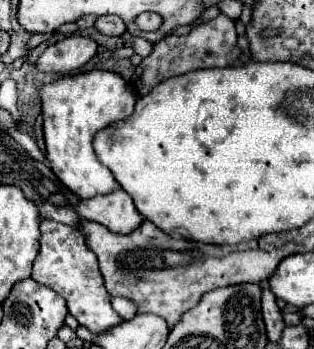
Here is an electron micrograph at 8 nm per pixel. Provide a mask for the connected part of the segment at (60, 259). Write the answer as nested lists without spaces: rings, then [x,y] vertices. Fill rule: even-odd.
[[[43,220],[39,230],[41,230],[41,250],[33,262],[31,276],[39,284],[45,284],[53,288],[57,294],[61,294],[67,302],[69,314],[75,316],[81,326],[93,332],[103,332],[123,322],[121,316],[111,308],[111,296],[103,286],[103,276],[99,272],[97,258],[85,246],[81,232],[73,226],[65,226],[53,220]]]

